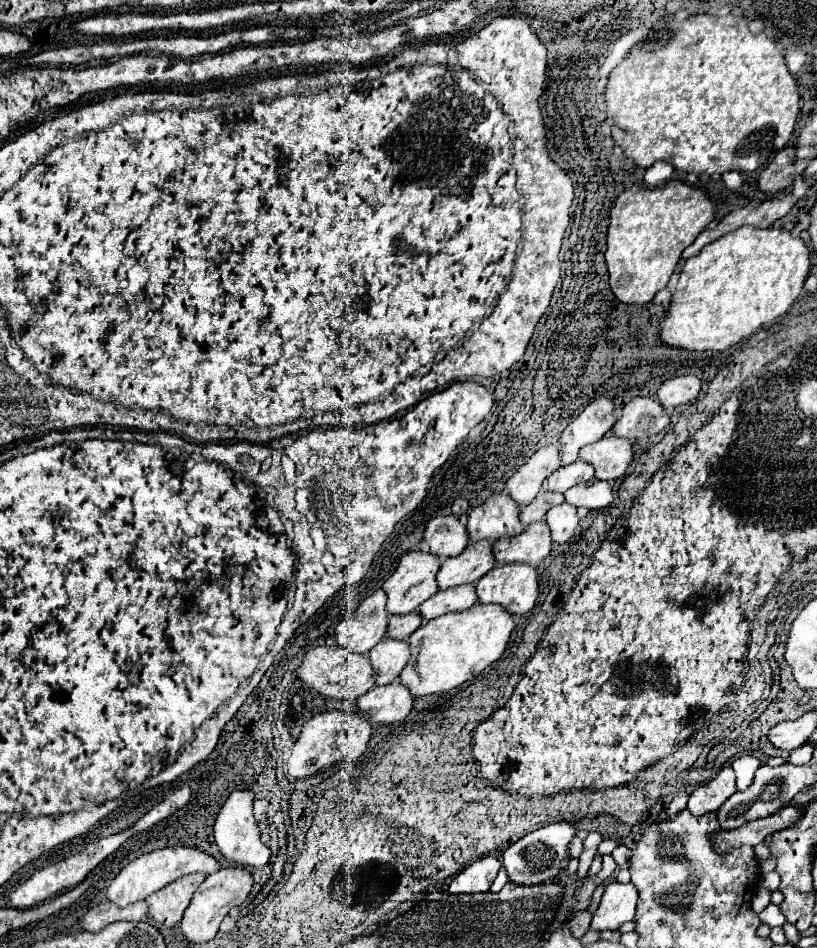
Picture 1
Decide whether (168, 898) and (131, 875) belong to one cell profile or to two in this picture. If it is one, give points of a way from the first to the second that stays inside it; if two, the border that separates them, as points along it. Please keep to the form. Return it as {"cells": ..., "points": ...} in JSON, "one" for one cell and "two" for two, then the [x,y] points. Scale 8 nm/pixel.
{"cells":"two","points":[[146,901],[148,896],[162,891],[166,886],[173,884],[182,876],[195,873],[206,875]]}

